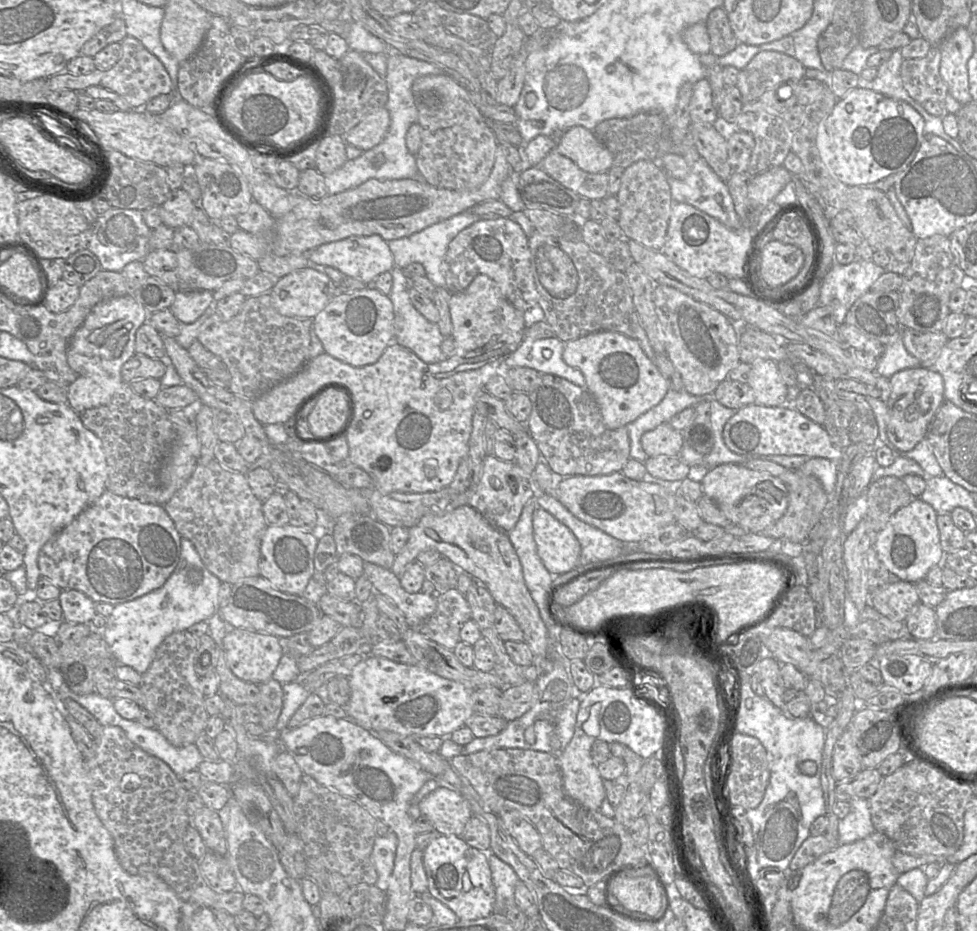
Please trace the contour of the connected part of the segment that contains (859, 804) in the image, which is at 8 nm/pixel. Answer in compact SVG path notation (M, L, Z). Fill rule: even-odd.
M854 798L849 801L849 804L849 813L840 819L838 825L839 845L864 839L875 831L871 821L868 799Z

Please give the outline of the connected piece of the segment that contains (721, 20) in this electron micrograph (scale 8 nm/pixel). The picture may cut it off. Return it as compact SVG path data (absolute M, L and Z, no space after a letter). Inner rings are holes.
M722 7L709 13L705 25L710 38L710 53L715 56L724 56L739 44L731 29L727 12Z

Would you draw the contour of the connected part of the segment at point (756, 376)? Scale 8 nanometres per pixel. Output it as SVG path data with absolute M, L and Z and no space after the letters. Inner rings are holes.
M756 359L750 365L747 384L754 392L754 404L780 406L786 400L788 387L780 376L777 363L769 359Z

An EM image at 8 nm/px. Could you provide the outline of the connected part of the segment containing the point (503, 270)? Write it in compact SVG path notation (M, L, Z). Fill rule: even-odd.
M509 217L479 219L463 229L449 243L442 262L446 290L451 294L464 291L478 275L494 280L502 295L518 310L538 305L538 292L534 282L528 236L522 227Z

